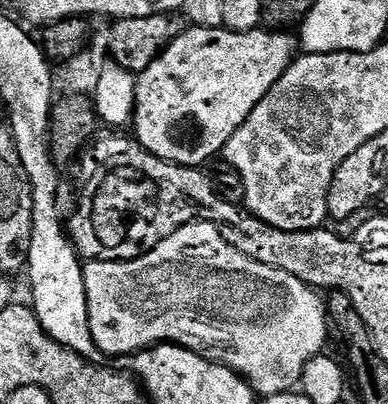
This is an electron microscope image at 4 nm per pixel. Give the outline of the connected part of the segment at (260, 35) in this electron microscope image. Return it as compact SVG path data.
M260 27L238 33L232 29L184 28L173 43L145 72L138 74L135 82L133 137L141 148L157 155L157 159L172 161L174 165L206 166L210 157L219 157L229 139L249 119L253 107L285 75L297 56L297 41L287 31L272 31Z

